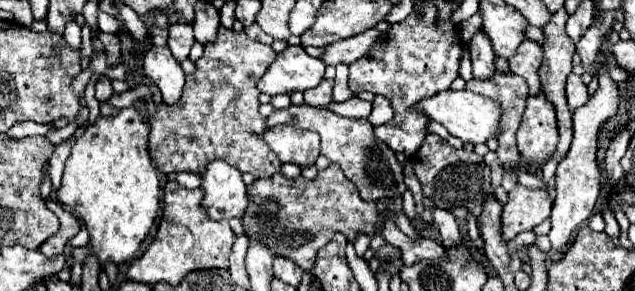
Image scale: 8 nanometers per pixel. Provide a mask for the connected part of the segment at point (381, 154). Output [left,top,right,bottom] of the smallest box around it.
[266,104,404,202]

